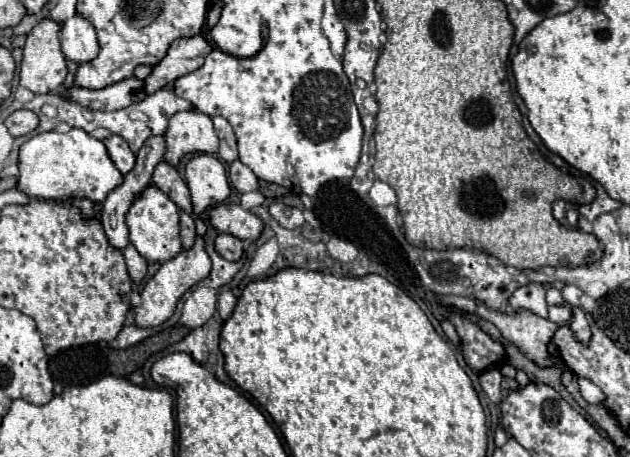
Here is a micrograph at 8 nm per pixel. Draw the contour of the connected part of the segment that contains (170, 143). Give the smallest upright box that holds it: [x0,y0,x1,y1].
[162,109,218,167]

